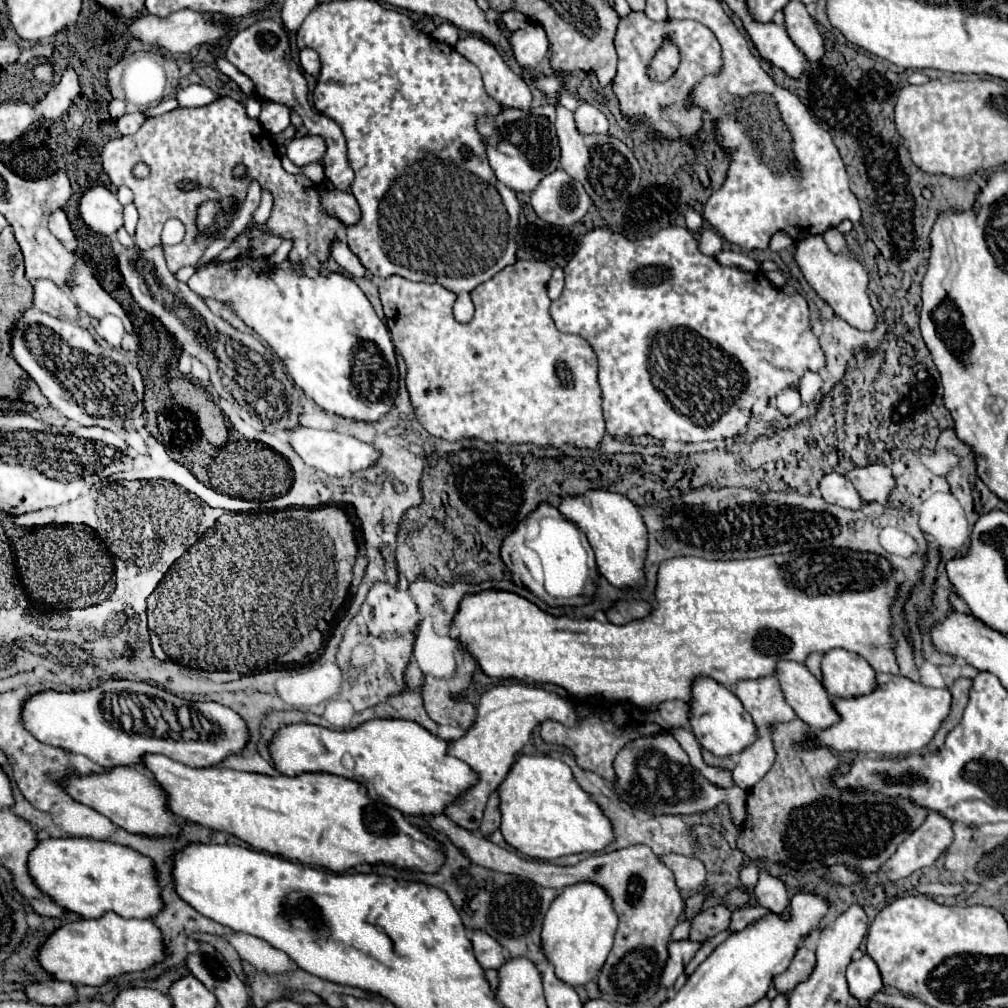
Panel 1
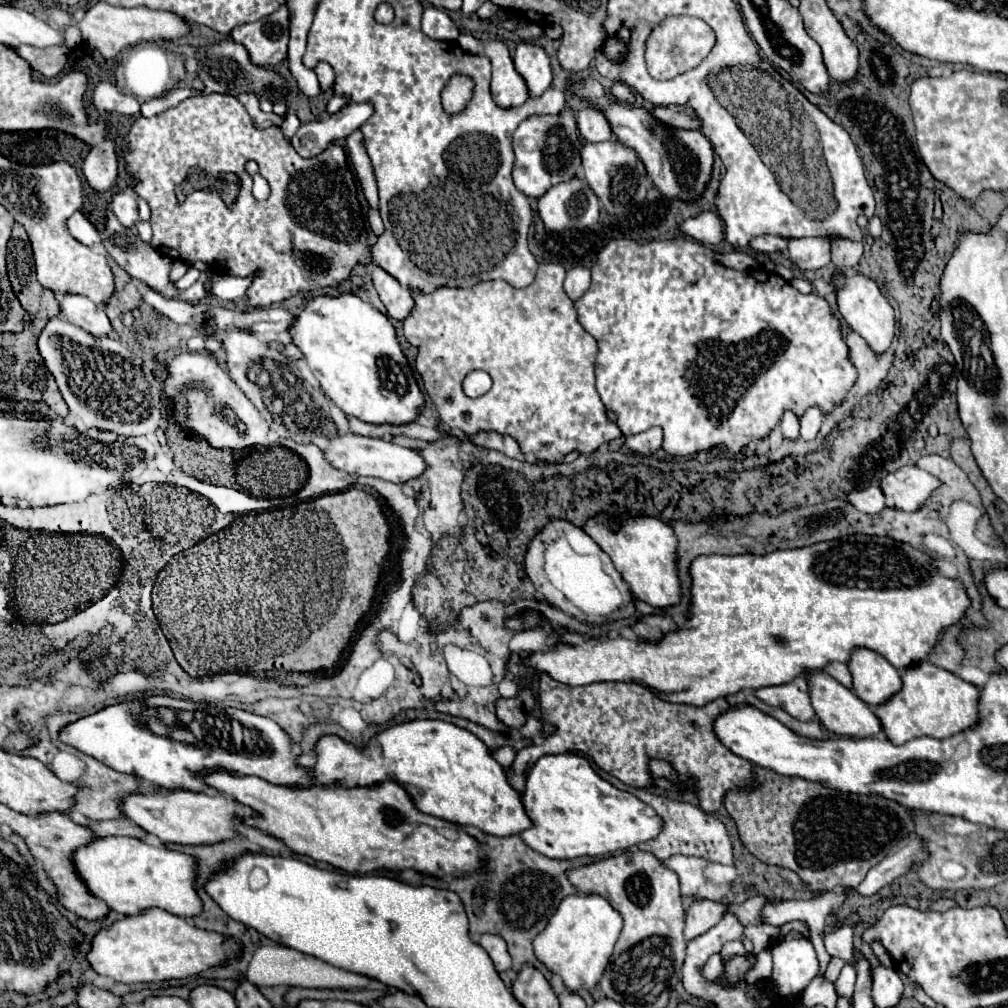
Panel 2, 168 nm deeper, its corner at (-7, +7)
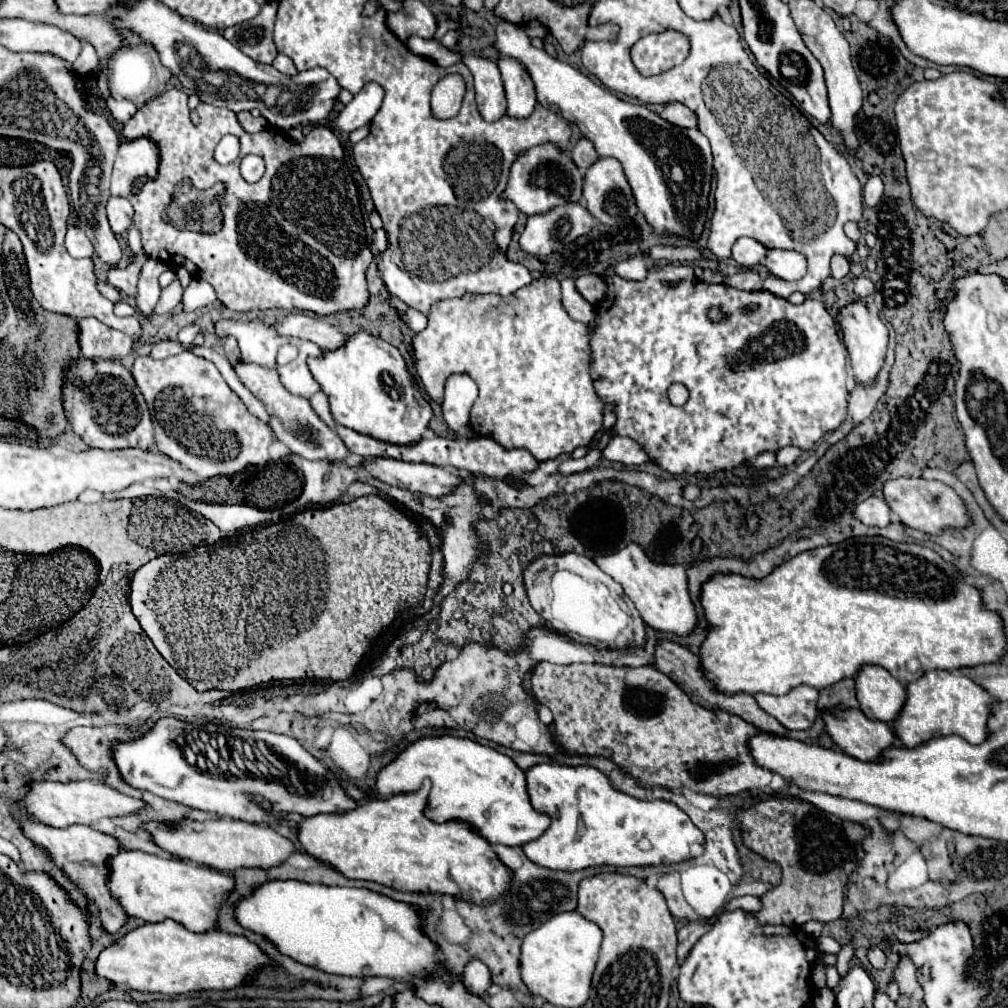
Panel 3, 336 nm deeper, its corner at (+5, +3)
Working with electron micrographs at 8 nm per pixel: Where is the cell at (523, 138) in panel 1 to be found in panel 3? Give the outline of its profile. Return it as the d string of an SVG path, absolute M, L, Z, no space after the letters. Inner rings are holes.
M540 143L518 153L516 161L510 167L510 179L504 191L504 199L510 199L522 213L546 213L552 205L564 205L564 201L578 201L582 197L582 173L570 159L566 151L562 151L554 143Z

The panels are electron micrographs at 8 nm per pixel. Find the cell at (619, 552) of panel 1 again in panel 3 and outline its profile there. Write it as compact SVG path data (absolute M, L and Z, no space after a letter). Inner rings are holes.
M628 543L626 549L620 549L610 555L594 557L594 563L610 575L614 581L622 583L624 593L640 611L646 625L676 635L688 635L696 625L696 611L688 595L686 571L682 565L668 565L650 559L638 543Z

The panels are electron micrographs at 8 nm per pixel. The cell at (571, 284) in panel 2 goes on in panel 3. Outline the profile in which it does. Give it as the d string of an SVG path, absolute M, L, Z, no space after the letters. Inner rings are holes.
M572 277L562 279L562 305L574 321L590 323L594 317L594 307L578 293Z

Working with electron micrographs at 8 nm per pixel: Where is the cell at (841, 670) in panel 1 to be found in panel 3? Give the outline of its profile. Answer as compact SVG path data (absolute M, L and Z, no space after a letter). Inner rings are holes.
M862 665L854 683L862 713L868 719L892 723L906 699L904 685L878 665Z

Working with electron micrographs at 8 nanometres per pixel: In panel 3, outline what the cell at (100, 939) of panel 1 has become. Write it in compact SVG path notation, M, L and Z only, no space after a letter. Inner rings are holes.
M164 919L160 923L144 923L132 931L128 931L118 943L112 943L104 951L100 951L96 959L96 973L108 979L112 985L128 987L134 991L158 991L166 995L180 995L188 991L220 991L220 989L234 989L244 983L244 979L256 971L260 965L266 965L268 957L258 949L258 945L250 943L246 937L222 933L210 929L206 933L192 933L184 929L180 923L172 919Z

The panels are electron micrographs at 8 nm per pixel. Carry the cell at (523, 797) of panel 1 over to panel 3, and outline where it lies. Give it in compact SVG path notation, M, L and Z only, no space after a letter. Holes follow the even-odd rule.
M542 763L526 771L526 783L532 807L550 817L550 827L538 839L522 845L522 849L532 863L546 869L578 871L598 865L668 865L690 859L690 845L704 841L700 829L674 803L638 801L620 793L594 767Z

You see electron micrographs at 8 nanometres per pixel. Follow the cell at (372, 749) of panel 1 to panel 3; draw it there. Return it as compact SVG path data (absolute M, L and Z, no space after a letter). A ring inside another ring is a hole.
M452 735L422 737L406 745L402 753L398 753L378 771L372 793L362 791L344 777L340 777L340 785L348 797L360 803L372 797L390 797L396 793L418 791L426 777L432 781L432 789L424 815L434 823L464 821L472 825L472 829L488 843L502 843L510 847L538 839L550 825L548 817L532 809L526 793L526 773L510 757L476 741Z

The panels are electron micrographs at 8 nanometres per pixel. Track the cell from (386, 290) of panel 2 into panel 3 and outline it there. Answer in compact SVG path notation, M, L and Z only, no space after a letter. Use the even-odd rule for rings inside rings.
M404 307L402 311L396 309L396 313L398 313L398 315L404 319L404 323L406 323L412 331L416 331L416 333L426 327L426 315L420 313L420 311L416 311L416 309L412 309L412 307Z

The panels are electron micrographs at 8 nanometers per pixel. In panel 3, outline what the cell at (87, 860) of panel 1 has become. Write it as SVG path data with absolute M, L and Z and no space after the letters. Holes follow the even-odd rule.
M120 851L118 855L106 859L106 867L106 887L128 917L138 917L150 923L174 919L188 931L196 933L204 933L214 927L218 903L234 887L234 879L228 873L188 865L178 859L162 859L144 851Z

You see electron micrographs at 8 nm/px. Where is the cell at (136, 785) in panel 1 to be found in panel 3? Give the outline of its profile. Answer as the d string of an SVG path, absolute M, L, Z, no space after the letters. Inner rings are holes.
M216 817L206 821L180 819L176 823L148 821L144 829L150 833L152 841L164 851L186 857L198 865L212 867L216 871L234 871L238 867L272 867L282 863L290 853L294 853L294 843L278 835L272 827L260 823L246 823L228 817Z

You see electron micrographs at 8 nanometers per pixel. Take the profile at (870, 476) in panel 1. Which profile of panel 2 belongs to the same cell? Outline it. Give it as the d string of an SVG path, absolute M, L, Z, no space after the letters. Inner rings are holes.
M906 465L896 473L890 473L880 487L892 507L914 513L932 497L940 485L942 481L938 477L918 469L916 465Z

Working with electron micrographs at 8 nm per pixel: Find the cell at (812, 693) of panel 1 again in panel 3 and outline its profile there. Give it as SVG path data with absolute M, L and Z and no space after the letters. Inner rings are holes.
M860 709L822 711L822 719L832 741L860 761L878 761L882 749L896 741L888 723L868 719Z

